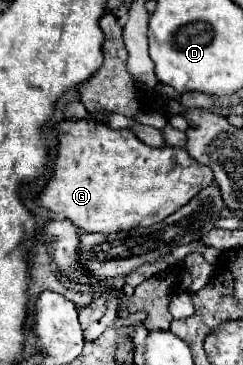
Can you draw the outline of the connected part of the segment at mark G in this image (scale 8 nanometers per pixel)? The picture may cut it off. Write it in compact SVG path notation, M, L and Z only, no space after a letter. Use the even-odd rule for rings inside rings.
M94 118L86 120L64 120L54 126L58 140L58 154L54 158L54 176L42 188L38 202L54 214L64 214L72 224L86 232L118 232L134 226L158 224L178 208L188 204L202 188L214 182L214 172L208 166L190 160L182 148L150 148L140 142L130 130L112 130Z

